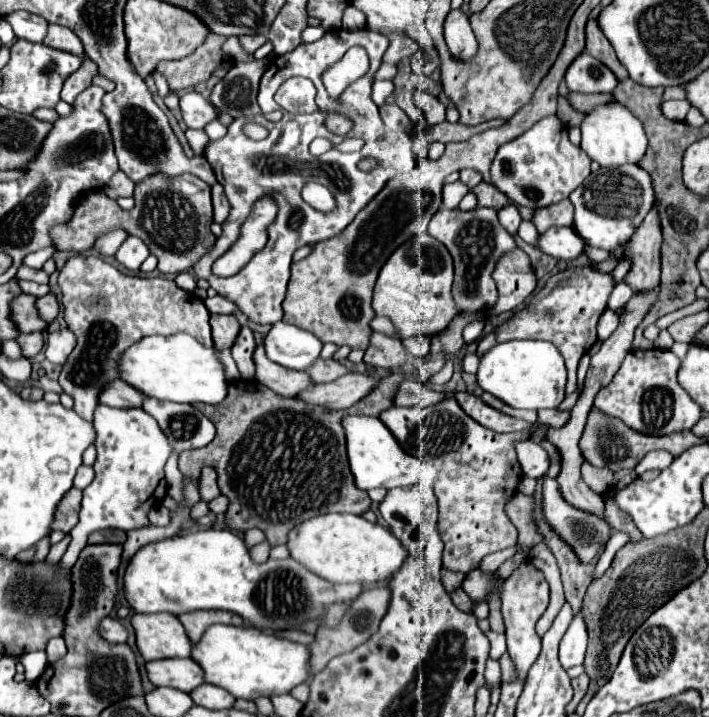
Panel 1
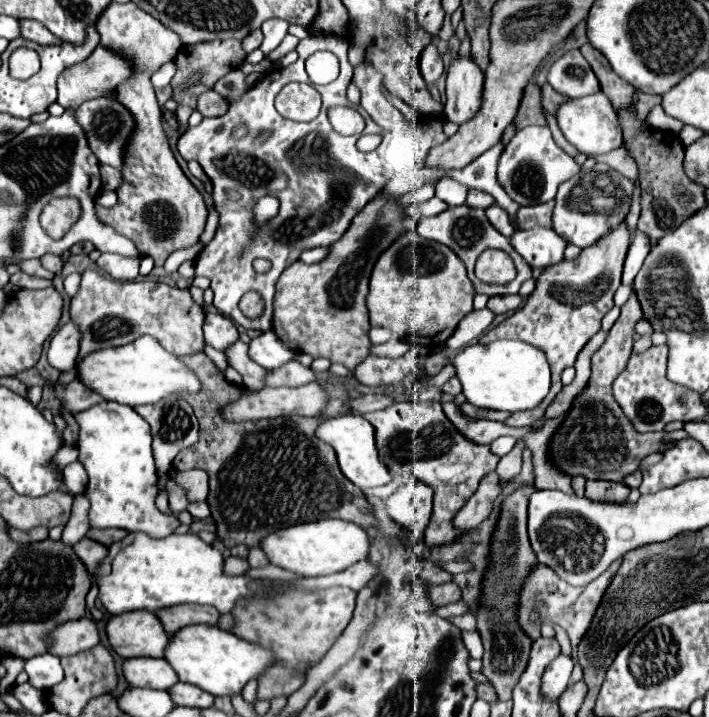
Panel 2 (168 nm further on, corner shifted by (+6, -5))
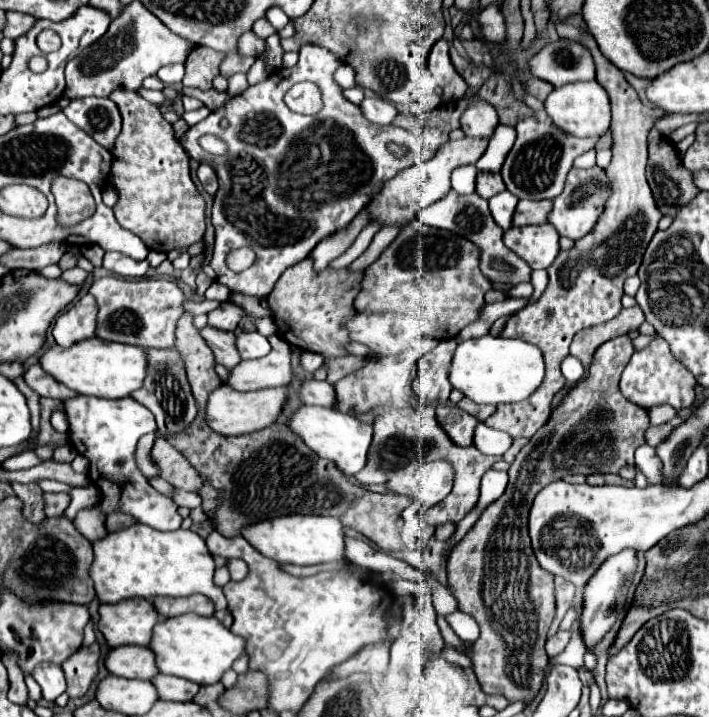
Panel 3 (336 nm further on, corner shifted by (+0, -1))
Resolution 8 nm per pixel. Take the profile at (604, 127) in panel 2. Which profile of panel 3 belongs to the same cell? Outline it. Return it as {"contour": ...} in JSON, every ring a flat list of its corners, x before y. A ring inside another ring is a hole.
{"contour":[[584,81,584,83,568,83,564,87,554,89,546,99,546,113,552,121,568,135,574,137,600,137,610,129,610,99,606,91,600,87,598,81]]}

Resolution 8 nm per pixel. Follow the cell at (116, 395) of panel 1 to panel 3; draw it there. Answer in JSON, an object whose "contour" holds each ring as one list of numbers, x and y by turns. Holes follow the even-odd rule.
{"contour":[[38,363,32,365,32,367,24,373,24,379,26,379,26,383,28,383,36,393,40,393,42,397,66,401,66,399,72,399,72,397,78,397,78,395,80,395,78,391,70,391,70,389,66,389,66,385,58,383,56,379,52,379,52,375,48,375,46,371,42,371,42,367,40,367]]}

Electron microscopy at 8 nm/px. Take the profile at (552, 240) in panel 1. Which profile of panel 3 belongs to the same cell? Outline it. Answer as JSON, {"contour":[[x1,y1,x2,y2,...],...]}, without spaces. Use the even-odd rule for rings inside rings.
{"contour":[[550,223,512,227,504,233,504,245,526,259,532,269,548,269,552,265,560,253,558,239,560,235]]}

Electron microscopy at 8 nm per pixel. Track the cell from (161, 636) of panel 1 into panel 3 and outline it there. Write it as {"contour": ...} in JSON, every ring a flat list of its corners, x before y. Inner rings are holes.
{"contour":[[126,599,114,605,100,605,98,629,106,637,108,647,150,645,152,629,158,621,152,601]]}

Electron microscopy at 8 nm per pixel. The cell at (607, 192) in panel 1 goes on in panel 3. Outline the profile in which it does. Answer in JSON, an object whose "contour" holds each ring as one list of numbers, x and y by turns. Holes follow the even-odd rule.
{"contour":[[594,165,590,169,570,169,566,187,564,187,562,195,558,195,554,199,554,207,552,207,548,219,562,237,576,241,582,235,588,235,590,229,598,223,608,197,610,197,610,179,602,167]]}

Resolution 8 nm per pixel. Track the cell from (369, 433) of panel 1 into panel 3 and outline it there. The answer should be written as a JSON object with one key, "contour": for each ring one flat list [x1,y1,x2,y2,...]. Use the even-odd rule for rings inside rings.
{"contour":[[304,405,302,409,298,409,294,413,294,417,288,421,288,425,294,433,298,433,306,441,306,445,314,453,318,453,324,459,334,461,344,475,354,477,356,473,362,471,362,467,366,467,366,457,370,451,374,429,370,423,362,421,360,417,346,415,346,413,340,413,336,409]]}

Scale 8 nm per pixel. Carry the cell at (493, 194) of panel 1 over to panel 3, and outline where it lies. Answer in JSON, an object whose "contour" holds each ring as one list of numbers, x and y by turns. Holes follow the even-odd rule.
{"contour":[[478,173,478,179,476,179,476,193,484,199,490,199,494,197,496,193,504,191,504,183,502,183,502,177,500,175,492,175,492,173]]}

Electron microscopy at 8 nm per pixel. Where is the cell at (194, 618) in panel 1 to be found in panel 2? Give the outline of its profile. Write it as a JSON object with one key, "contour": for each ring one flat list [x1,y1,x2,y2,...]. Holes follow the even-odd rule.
{"contour":[[184,603,178,607,164,607,164,609,156,611,156,615,162,621,162,627,168,635,176,633,178,629,182,629,186,625,194,625,194,623,216,625,216,621,220,617,220,613,214,607,192,605,192,603]]}

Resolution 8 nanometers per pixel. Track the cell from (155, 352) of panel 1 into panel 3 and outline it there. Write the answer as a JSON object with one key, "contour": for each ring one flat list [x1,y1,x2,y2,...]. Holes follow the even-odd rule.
{"contour":[[98,337,84,339,68,349,54,345,40,359,44,371,48,371,54,379,64,383,66,387,82,395,94,395,104,399,124,399,130,397,134,391,138,391,138,387,142,387,146,379,146,363,148,363,146,349,124,343,106,343]]}

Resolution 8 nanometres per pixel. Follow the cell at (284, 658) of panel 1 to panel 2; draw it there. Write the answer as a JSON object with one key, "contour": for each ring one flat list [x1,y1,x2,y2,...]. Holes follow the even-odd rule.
{"contour":[[214,625,182,627,180,631,176,631,176,635,170,635,168,645,164,647,164,659,176,671,180,681,192,683,214,697,216,695,232,697,240,693,250,679,258,679,268,667,274,665,272,653]]}

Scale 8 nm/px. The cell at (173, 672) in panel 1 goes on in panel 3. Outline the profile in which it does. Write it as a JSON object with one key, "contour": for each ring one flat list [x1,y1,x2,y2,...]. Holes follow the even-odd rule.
{"contour":[[118,647,112,649,106,657,106,667,110,673,126,679,142,679,150,681,154,675,158,675,156,667,156,655,152,653,150,647]]}

